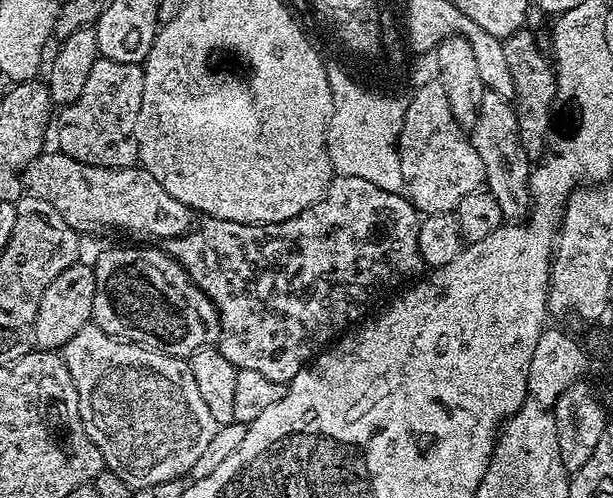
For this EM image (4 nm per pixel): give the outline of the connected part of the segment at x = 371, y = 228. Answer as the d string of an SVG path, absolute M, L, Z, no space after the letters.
M335 175L330 185L327 186L327 192L312 207L297 213L297 217L289 217L280 223L233 223L224 219L207 217L202 220L203 224L200 227L198 224L186 235L166 240L165 250L183 268L184 276L192 279L195 286L200 287L207 294L207 299L213 301L219 314L220 328L217 346L220 353L229 357L229 361L233 361L233 365L241 371L253 369L257 373L262 373L264 377L269 377L269 381L277 381L286 385L293 377L297 377L299 370L307 366L332 340L342 336L352 325L358 324L368 314L366 311L386 291L410 284L420 274L418 271L424 270L425 264L417 245L420 218L420 212L415 210L415 206L411 204L406 194L398 191L386 191L373 185L371 181L361 181L359 177Z

